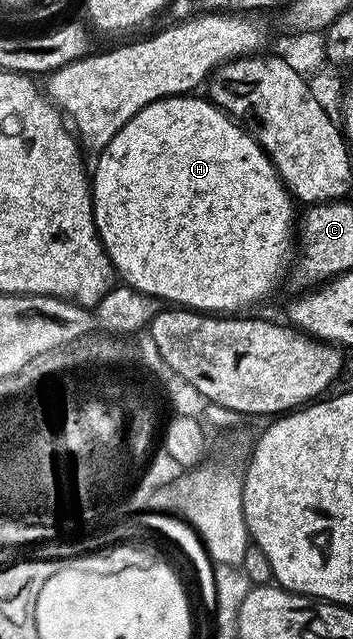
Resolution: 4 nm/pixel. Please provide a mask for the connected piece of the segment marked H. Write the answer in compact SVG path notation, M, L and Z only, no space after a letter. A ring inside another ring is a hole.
M180 95L164 97L161 101L149 103L98 154L99 162L93 165L91 177L91 205L95 208L95 232L101 239L103 250L111 260L112 270L123 276L124 286L131 286L136 291L147 296L153 296L159 301L170 303L175 307L193 309L208 315L239 315L251 311L258 301L263 301L279 284L283 277L288 276L293 265L293 246L297 241L296 202L288 188L283 184L283 178L275 169L275 164L267 158L267 153L247 132L246 128L234 117L223 112L218 105L210 100L195 97L199 95Z

